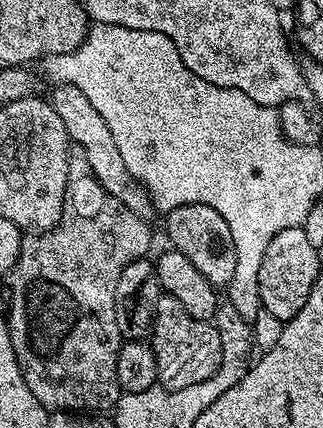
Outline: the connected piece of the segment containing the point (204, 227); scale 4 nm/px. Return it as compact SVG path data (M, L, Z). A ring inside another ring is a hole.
M204 204L177 206L171 212L166 213L165 220L167 220L167 236L171 239L170 247L176 252L185 254L185 258L193 262L194 268L203 277L209 278L209 282L216 290L226 289L227 285L233 282L233 273L237 270L237 246L233 242L233 234L229 234L229 222L225 222L225 218L221 218L221 214L213 210L213 206Z

